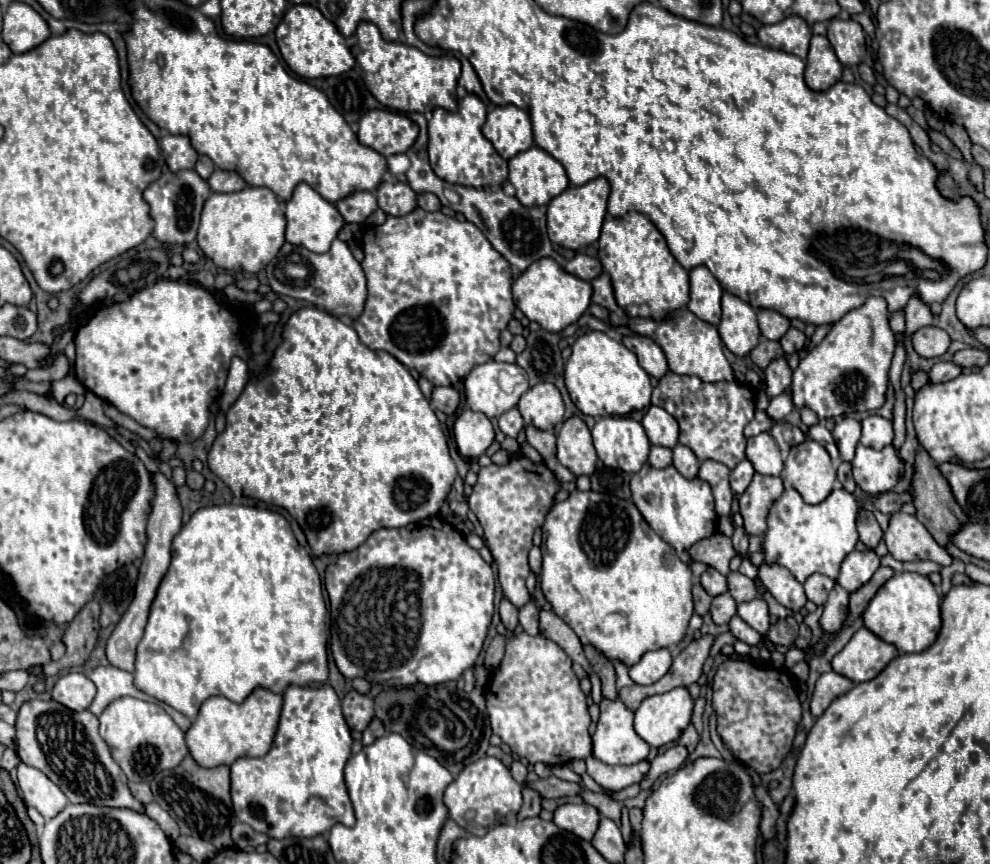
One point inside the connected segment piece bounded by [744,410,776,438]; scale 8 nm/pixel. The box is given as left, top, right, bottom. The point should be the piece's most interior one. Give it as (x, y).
(762, 422)

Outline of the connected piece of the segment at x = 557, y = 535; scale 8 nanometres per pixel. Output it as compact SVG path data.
M572 490L568 494L566 500L554 504L554 508L550 510L544 526L542 526L542 576L540 576L540 586L542 586L542 592L546 596L546 600L554 606L554 614L560 616L580 638L582 644L592 644L594 648L598 648L606 658L610 660L620 660L624 662L626 666L632 666L640 660L640 656L648 650L658 650L658 648L668 648L672 644L678 644L684 634L686 634L686 628L688 628L688 622L694 614L694 608L692 608L692 572L688 568L688 564L684 564L678 556L676 556L676 550L664 542L650 526L648 522L642 518L642 514L638 512L638 508L634 506L632 500L622 500L622 498L616 498L616 496L606 496L606 494L600 494L600 492L582 492L582 490Z

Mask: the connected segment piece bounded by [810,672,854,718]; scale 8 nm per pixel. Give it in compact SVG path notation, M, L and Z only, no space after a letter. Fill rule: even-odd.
M826 672L818 678L816 688L814 688L814 696L810 702L810 710L812 716L818 718L824 714L824 710L830 706L830 702L842 694L846 694L850 688L854 686L852 680L836 674L836 672Z

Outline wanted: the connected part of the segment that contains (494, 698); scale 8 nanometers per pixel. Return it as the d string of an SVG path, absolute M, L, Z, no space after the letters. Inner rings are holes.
M526 632L512 634L512 638L506 642L506 652L498 670L494 670L486 684L484 698L492 732L500 736L500 740L508 744L516 756L526 758L530 764L544 762L548 766L556 766L568 764L570 760L586 760L588 756L592 756L592 740L588 734L590 714L586 694L580 690L580 680L572 670L570 656L550 638L542 634L530 636Z

